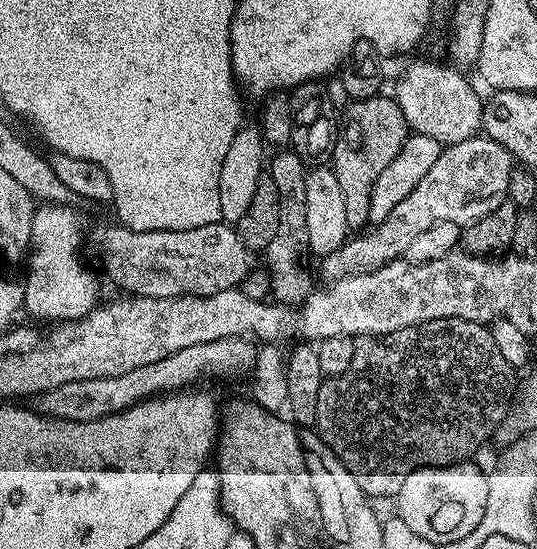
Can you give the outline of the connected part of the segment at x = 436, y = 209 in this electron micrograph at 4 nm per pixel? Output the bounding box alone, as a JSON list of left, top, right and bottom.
[404,134,513,229]

